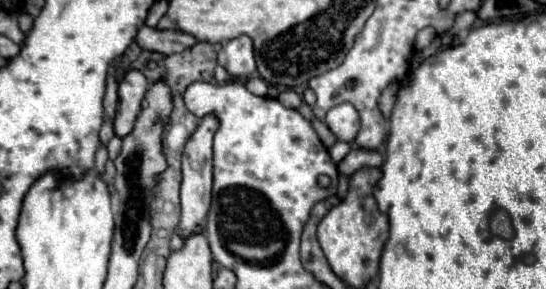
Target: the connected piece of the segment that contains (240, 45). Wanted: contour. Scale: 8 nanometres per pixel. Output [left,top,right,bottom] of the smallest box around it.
[219,37,255,79]

